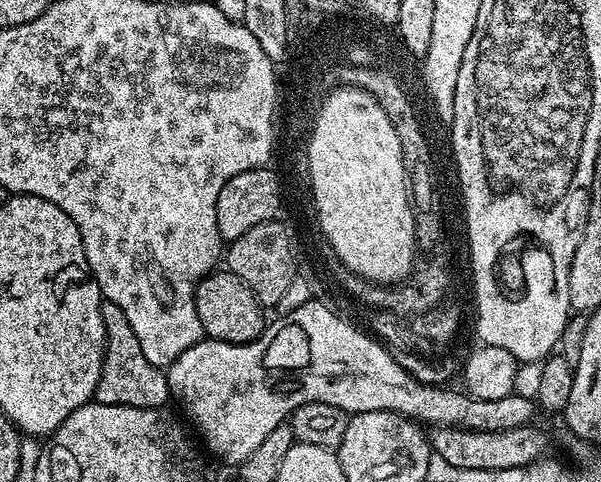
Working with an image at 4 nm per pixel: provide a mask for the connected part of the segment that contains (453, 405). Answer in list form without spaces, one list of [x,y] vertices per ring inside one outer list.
[[[318,299],[301,303],[293,314],[293,321],[295,325],[283,325],[272,333],[264,331],[255,340],[243,345],[201,339],[166,366],[170,396],[183,404],[184,411],[191,416],[190,424],[199,428],[205,449],[207,444],[206,452],[220,457],[227,465],[242,465],[253,451],[257,451],[257,447],[261,447],[273,427],[284,424],[292,411],[305,403],[333,403],[333,407],[341,407],[348,415],[369,411],[402,413],[404,417],[427,427],[459,425],[469,431],[509,431],[532,424],[532,402],[515,392],[505,399],[477,399],[458,388],[446,389],[449,387],[443,383],[426,385],[426,380],[414,378],[398,364],[396,354],[386,344],[370,341],[361,330],[354,329],[345,318],[338,317]]]

